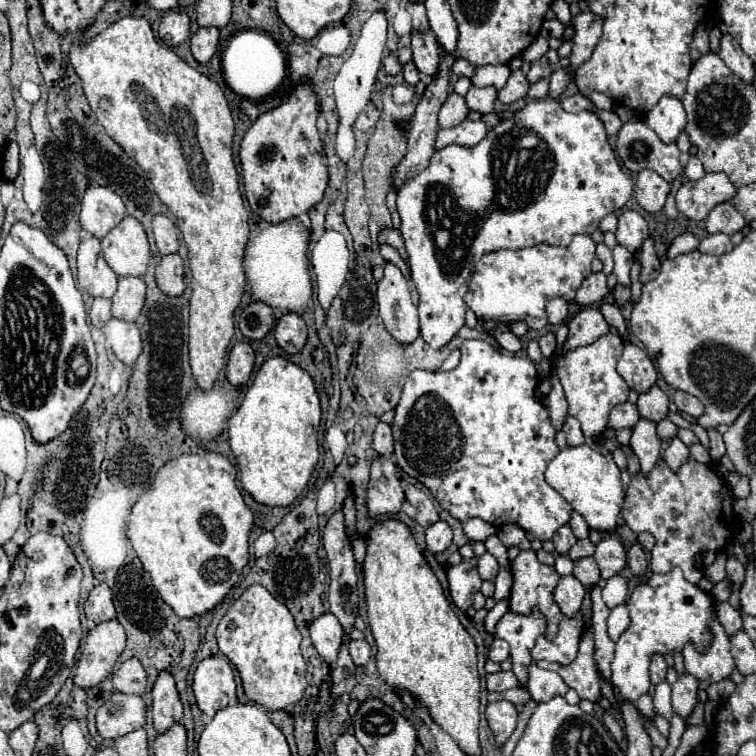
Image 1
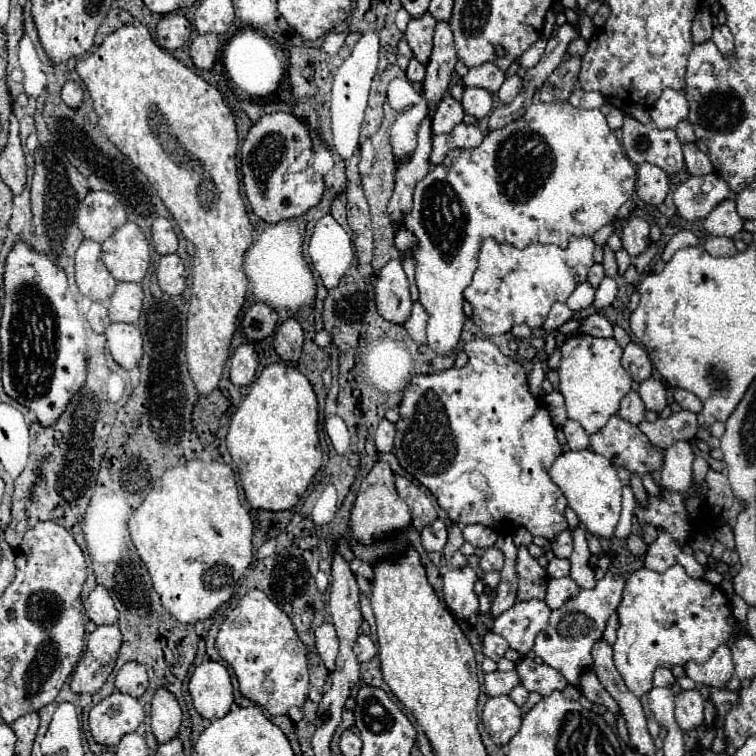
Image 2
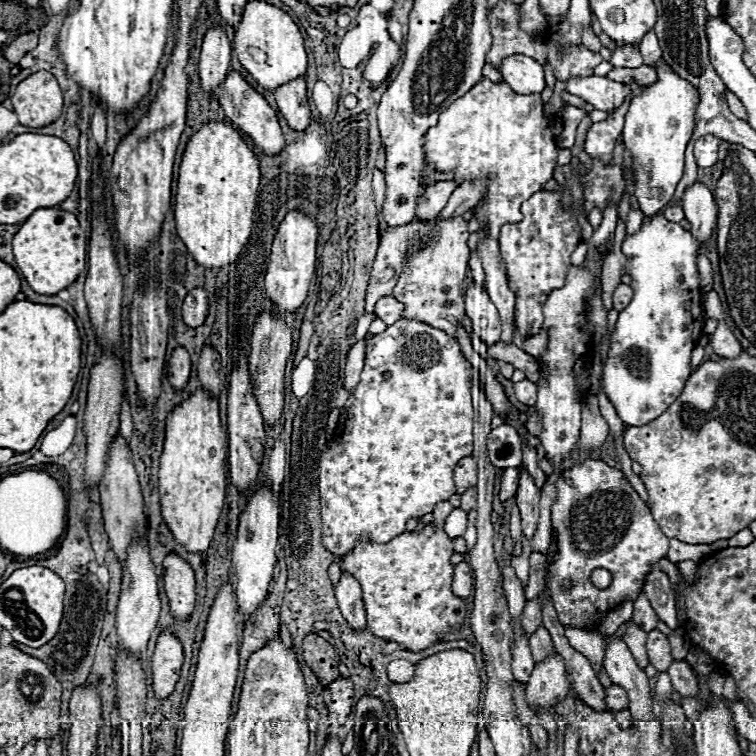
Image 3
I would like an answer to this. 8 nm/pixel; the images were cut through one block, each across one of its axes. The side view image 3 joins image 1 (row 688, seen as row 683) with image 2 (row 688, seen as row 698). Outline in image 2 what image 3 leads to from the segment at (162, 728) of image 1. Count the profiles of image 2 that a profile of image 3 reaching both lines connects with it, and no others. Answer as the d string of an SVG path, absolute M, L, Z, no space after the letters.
M164 688L156 690L150 708L150 726L156 742L164 744L176 738L180 724L182 724L182 710L176 698Z

